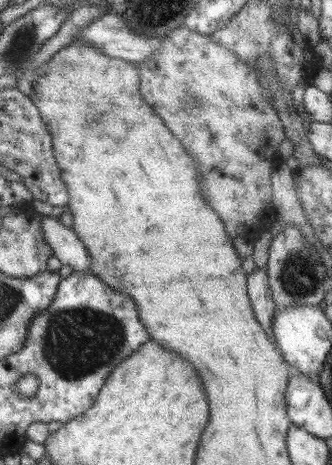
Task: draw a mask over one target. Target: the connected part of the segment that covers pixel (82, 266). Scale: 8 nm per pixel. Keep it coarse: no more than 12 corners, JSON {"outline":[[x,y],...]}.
{"outline":[[57,217],[41,218],[42,233],[63,266],[90,272],[84,243]]}

